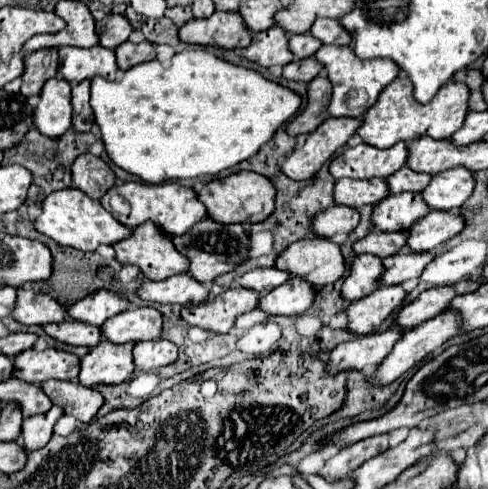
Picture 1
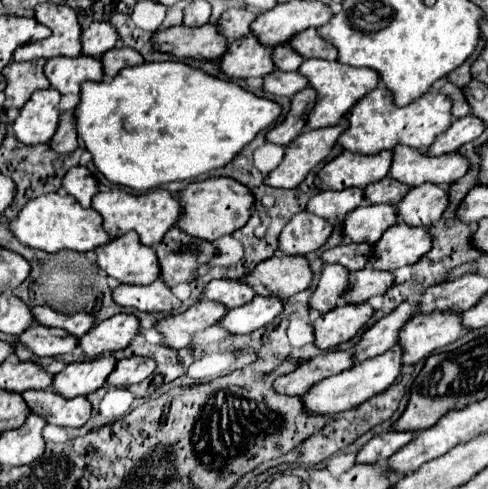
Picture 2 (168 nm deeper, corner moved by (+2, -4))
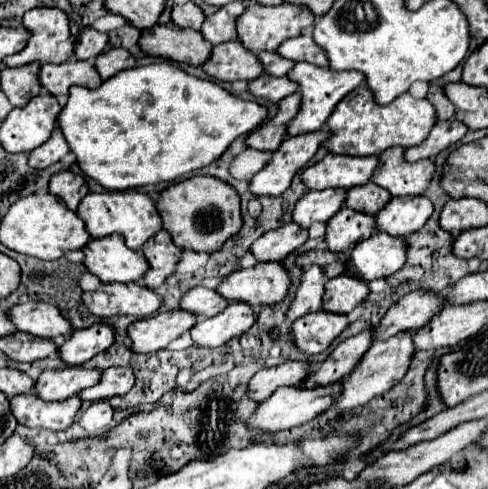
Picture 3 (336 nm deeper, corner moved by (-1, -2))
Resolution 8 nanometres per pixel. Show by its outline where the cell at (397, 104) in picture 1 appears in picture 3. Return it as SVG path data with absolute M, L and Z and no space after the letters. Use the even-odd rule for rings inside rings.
M359 86L351 94L347 94L329 116L327 126L333 136L325 142L327 150L333 154L349 154L349 156L373 156L381 154L391 146L419 146L427 140L431 126L435 126L435 110L431 110L431 102L425 98L413 98L409 92L401 94L389 106L379 106L367 90L367 86Z

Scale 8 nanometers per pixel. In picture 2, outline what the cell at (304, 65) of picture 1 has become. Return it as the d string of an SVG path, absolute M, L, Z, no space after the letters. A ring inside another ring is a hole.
M270 72L264 76L264 92L274 96L288 96L292 98L296 92L308 86L308 80L304 80L298 72Z

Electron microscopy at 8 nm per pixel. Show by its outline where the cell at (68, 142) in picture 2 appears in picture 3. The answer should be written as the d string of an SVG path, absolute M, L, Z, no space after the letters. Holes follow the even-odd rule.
M57 126L53 130L51 138L43 146L39 146L35 152L29 154L29 166L33 166L33 168L47 168L47 166L59 162L67 154L69 154L67 140L63 140L63 132Z

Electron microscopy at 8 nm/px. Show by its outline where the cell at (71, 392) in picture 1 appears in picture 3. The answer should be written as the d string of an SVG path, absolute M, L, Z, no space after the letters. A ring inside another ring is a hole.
M17 394L9 400L11 410L21 426L27 428L47 428L47 430L67 430L75 414L79 412L83 400L79 396L71 396L61 402L43 402L35 398L35 394ZM61 426L61 428L55 428Z

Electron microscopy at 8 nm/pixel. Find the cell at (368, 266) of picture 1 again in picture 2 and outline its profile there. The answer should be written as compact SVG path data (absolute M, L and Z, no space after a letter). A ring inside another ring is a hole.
M324 264L320 272L320 282L308 300L310 312L324 314L336 306L344 288L348 288L348 272L340 264Z

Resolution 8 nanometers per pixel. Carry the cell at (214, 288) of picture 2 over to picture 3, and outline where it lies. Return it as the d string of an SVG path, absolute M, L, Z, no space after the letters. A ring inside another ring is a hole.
M203 286L191 288L191 290L181 298L181 308L183 308L183 310L195 312L195 314L199 314L199 316L203 316L203 318L209 318L209 316L219 314L219 312L225 310L229 304L233 304L233 302L227 302L227 298L223 298L221 294L217 294L217 290L213 290L213 288L203 288Z

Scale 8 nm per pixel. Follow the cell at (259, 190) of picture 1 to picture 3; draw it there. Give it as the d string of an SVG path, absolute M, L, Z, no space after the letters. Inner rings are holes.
M193 176L187 180L177 182L175 186L169 186L167 190L161 192L157 200L157 210L163 218L163 228L173 236L175 244L185 250L195 250L195 252L215 252L219 250L229 238L233 238L241 230L241 198L233 186L227 182L213 178L213 176Z

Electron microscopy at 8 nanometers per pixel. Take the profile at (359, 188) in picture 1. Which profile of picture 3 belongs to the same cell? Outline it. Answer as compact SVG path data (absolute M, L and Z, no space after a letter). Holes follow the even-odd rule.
M327 188L321 192L307 192L299 198L293 210L293 222L309 228L313 222L327 222L333 218L347 200L347 188Z

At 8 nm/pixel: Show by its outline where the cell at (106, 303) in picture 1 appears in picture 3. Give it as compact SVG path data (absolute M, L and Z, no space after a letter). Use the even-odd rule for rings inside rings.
M25 302L11 308L11 322L21 332L29 332L55 342L65 342L71 336L71 322L47 302Z

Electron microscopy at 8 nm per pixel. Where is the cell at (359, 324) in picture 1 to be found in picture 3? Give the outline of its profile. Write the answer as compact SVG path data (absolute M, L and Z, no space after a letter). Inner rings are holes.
M319 310L293 322L295 344L305 354L319 354L327 350L345 328L349 328L349 316L327 314L327 310Z

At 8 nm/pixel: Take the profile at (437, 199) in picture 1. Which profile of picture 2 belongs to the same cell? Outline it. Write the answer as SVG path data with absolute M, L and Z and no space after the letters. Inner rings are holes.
M434 184L416 186L396 206L398 208L396 220L398 224L428 228L430 224L440 220L444 204L448 204L448 192L444 188Z

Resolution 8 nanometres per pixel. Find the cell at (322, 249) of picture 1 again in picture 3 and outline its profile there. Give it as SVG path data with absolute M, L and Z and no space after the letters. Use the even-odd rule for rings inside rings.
M259 262L253 268L237 270L237 272L229 274L227 280L217 286L217 292L221 296L225 296L227 300L247 302L251 306L273 306L287 296L289 288L291 288L291 274L287 272L287 268L281 262Z

